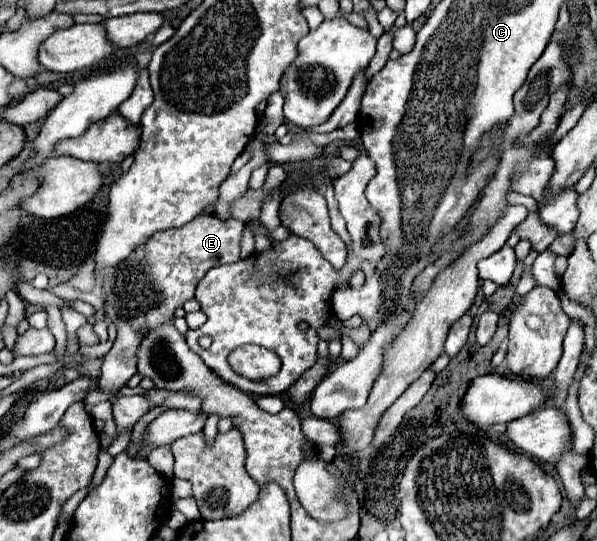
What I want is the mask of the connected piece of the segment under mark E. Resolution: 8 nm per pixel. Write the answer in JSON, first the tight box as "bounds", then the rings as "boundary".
{"bounds":[99,213,245,401],"boundary":[[[203,213],[179,229],[157,231],[123,263],[103,271],[101,289],[105,297],[105,315],[117,325],[117,339],[105,355],[99,377],[101,389],[111,395],[109,401],[119,397],[119,389],[137,373],[135,357],[143,337],[151,329],[175,319],[175,309],[195,297],[199,281],[211,267],[239,261],[239,239],[243,227],[245,223],[237,219],[223,221],[217,215]]]}

